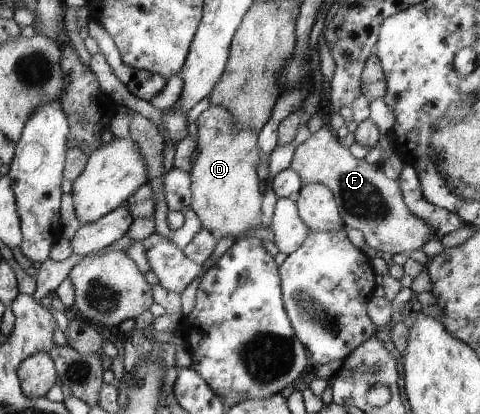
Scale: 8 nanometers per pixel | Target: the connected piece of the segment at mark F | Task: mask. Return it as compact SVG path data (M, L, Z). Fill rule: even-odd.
M324 124L294 150L290 168L299 174L304 185L319 183L334 191L345 226L361 230L368 248L385 254L409 254L436 238L423 219L411 214L400 186L385 176L382 165L353 157L348 148L339 144L329 124Z

